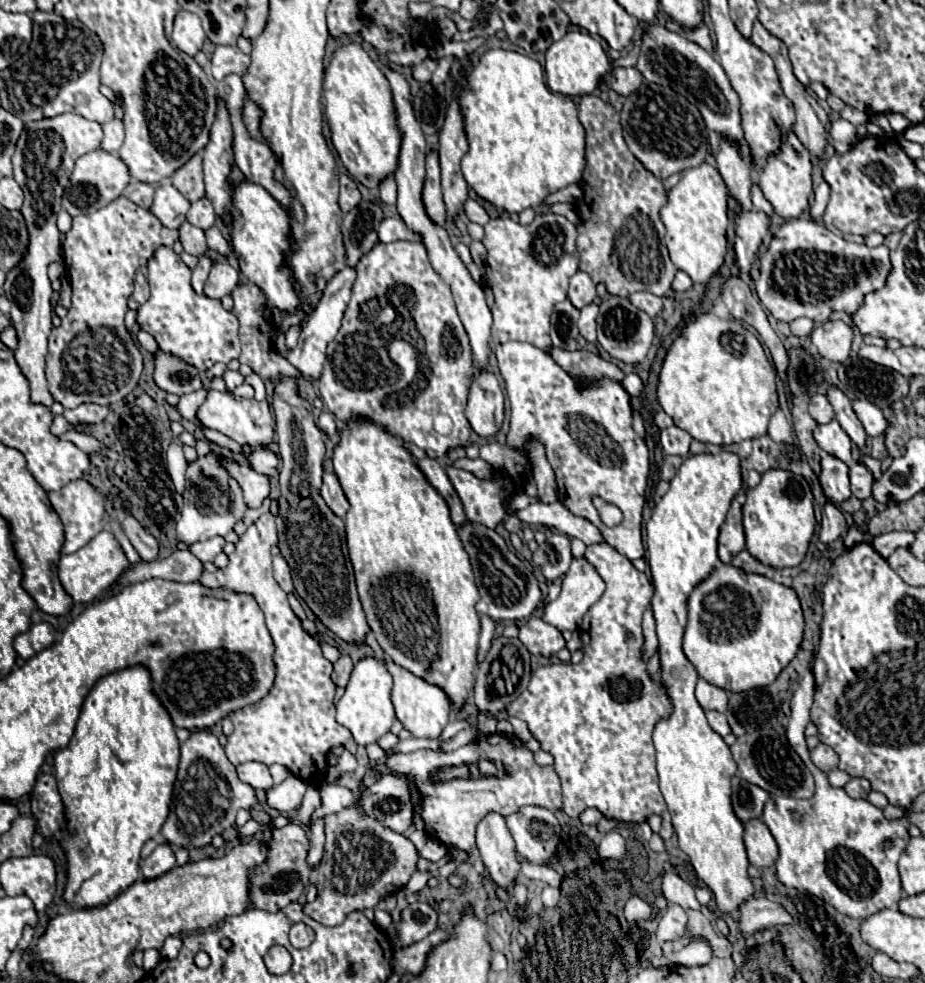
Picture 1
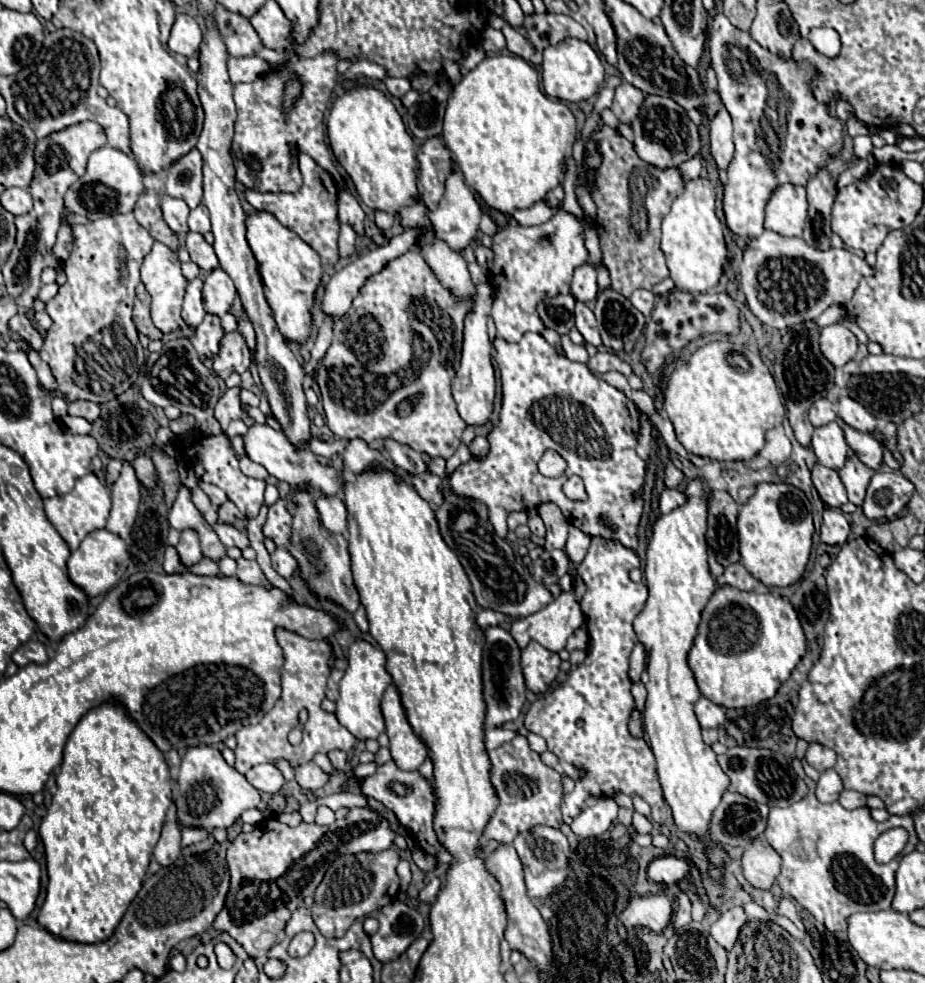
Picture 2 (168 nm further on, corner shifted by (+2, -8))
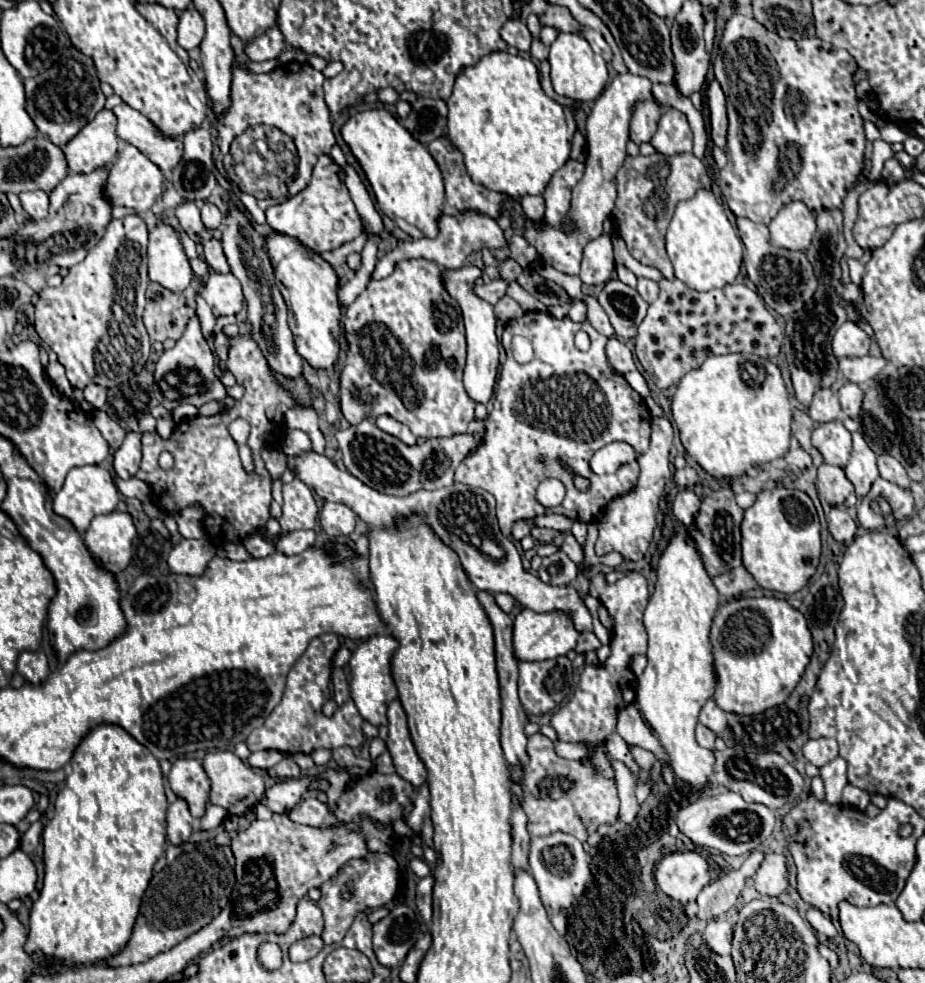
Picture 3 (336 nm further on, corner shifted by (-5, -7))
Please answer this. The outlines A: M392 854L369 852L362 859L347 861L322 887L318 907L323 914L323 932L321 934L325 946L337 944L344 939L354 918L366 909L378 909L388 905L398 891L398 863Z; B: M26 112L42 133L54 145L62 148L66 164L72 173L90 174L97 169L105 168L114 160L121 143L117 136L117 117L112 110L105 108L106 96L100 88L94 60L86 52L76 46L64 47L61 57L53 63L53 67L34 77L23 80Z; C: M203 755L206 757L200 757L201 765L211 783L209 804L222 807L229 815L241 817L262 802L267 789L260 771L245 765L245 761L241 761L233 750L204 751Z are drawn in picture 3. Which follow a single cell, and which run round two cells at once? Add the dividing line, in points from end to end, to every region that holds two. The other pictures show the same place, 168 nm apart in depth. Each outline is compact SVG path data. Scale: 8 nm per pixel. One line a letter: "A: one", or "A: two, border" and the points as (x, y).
A: one
B: two, border (105, 109), (100, 110), (61, 147)
C: one

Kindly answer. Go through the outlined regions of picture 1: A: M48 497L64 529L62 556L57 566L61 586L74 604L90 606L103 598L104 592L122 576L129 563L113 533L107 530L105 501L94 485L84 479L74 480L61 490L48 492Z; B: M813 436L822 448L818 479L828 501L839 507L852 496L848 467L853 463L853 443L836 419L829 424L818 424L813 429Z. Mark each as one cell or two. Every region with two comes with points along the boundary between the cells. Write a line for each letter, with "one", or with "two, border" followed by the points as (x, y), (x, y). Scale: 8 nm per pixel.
A: two, border (106, 529), (104, 528), (99, 531), (79, 549), (62, 555)
B: two, border (822, 451), (826, 451), (848, 464)

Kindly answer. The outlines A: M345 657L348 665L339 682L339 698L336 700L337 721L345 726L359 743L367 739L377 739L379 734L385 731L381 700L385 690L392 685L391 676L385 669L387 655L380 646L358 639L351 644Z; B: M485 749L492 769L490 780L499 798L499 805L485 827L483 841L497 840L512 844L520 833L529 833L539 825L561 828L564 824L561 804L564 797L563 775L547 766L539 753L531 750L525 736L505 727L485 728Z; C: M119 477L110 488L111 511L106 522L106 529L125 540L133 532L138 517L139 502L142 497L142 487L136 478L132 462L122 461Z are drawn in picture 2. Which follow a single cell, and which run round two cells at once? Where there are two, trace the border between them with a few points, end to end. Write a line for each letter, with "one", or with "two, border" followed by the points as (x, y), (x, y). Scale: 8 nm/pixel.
A: one
B: two, border (519, 735), (503, 743), (487, 752)
C: one

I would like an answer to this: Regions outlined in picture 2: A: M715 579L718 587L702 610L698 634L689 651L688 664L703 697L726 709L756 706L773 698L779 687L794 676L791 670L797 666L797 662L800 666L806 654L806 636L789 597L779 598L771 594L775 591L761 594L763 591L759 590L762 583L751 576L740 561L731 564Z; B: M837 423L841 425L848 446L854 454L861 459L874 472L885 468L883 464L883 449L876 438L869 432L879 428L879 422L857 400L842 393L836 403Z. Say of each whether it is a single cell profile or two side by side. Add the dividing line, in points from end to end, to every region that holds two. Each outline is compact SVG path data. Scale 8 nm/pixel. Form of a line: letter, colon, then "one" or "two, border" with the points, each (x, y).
A: two, border (718, 587), (730, 585), (739, 589), (759, 591)
B: two, border (838, 419), (859, 431), (868, 433)

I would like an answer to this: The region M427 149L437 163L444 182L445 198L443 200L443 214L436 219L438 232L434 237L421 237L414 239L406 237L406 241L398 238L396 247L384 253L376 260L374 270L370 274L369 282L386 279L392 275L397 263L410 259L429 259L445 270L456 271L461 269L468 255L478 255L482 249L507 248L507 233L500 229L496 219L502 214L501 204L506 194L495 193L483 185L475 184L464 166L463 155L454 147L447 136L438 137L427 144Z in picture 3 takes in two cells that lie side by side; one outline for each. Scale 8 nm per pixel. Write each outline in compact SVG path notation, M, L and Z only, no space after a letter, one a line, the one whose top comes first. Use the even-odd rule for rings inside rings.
M447 136L438 137L427 144L427 149L437 163L439 171L442 174L444 182L445 198L443 200L443 214L455 215L464 211L479 211L485 213L491 219L497 219L502 214L501 204L506 194L495 193L483 185L475 184L464 166L463 155L454 147L453 143L447 139Z
M464 211L455 213L455 215L441 214L436 219L438 232L434 237L421 237L414 239L406 237L406 241L398 238L396 247L388 253L384 253L380 259L376 260L374 270L370 274L369 282L386 279L392 275L397 263L410 259L429 259L445 270L456 271L461 269L468 255L476 253L478 255L482 249L490 249L496 252L495 249L502 247L502 250L507 248L507 233L500 229L497 221L491 219L485 213L479 211Z

